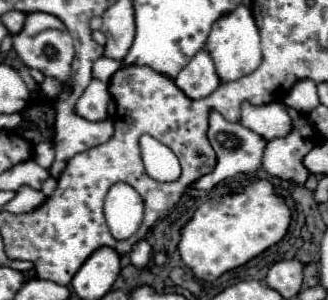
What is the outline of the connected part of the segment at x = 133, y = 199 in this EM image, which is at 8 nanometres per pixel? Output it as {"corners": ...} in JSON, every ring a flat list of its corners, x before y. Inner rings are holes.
{"corners":[[114,184,108,190,104,214,112,236,116,240,126,240,142,224,144,202,130,184]]}

